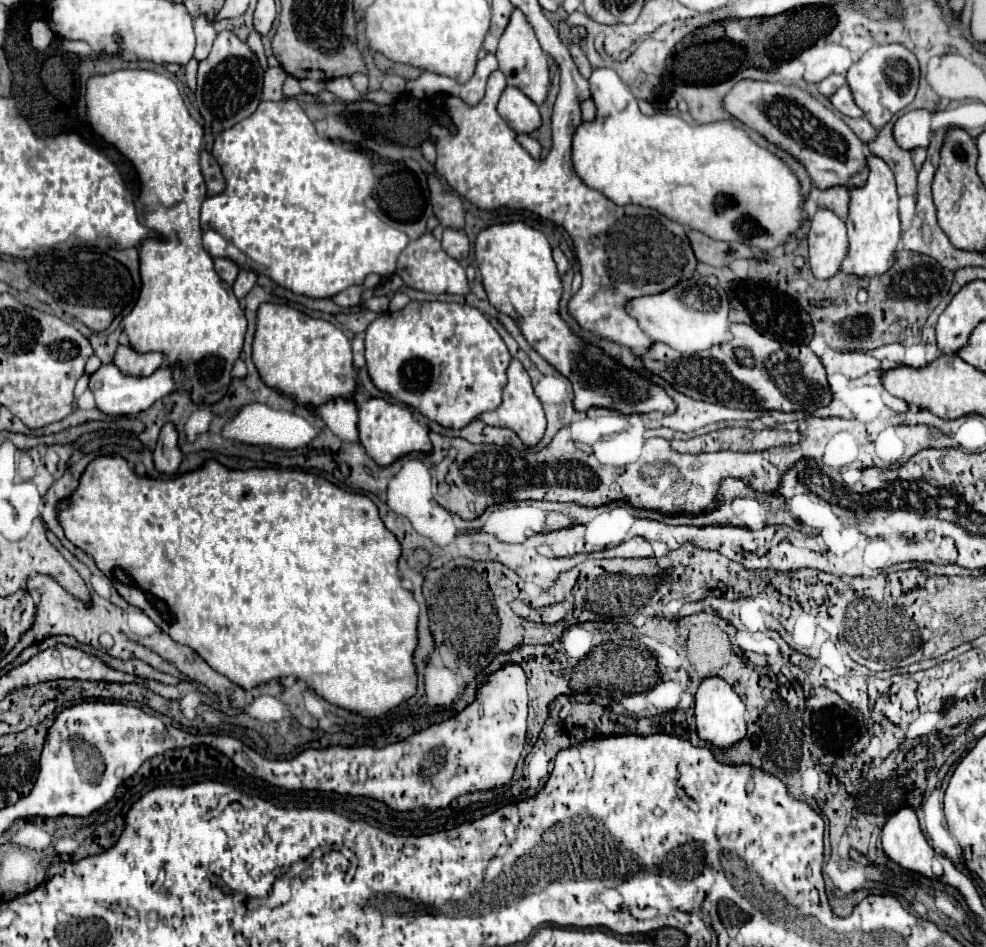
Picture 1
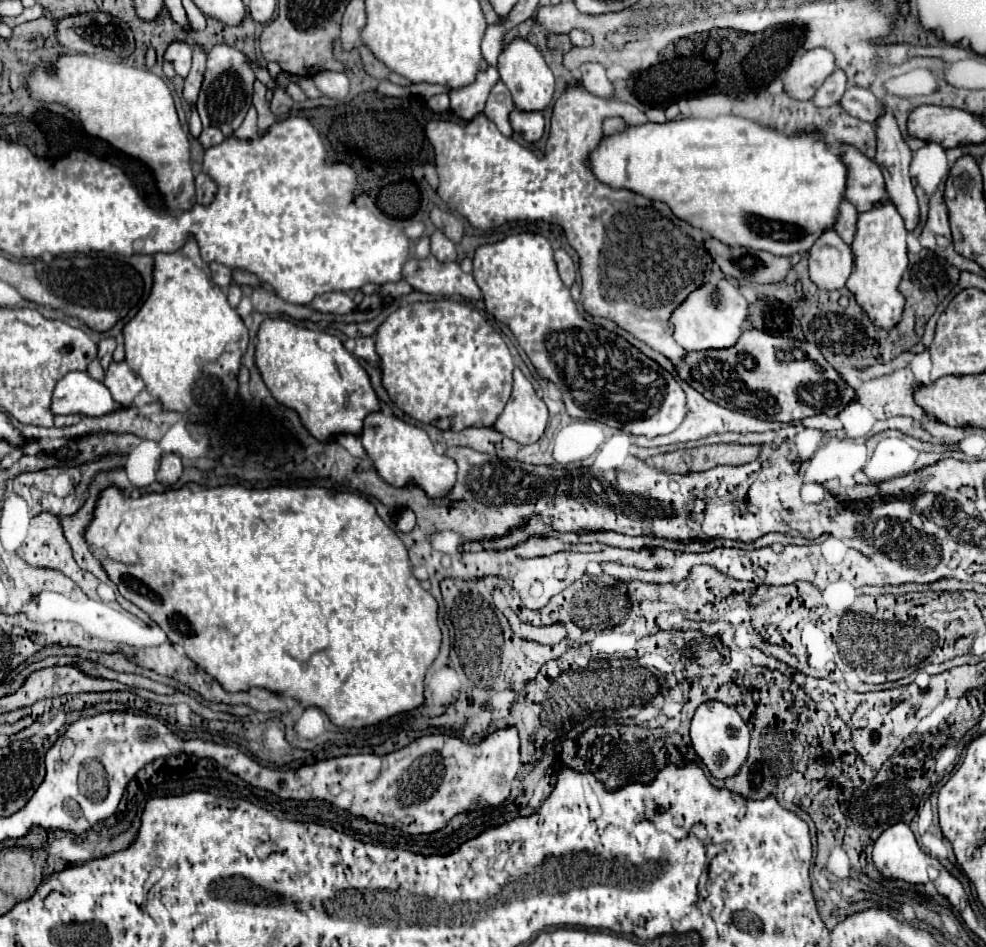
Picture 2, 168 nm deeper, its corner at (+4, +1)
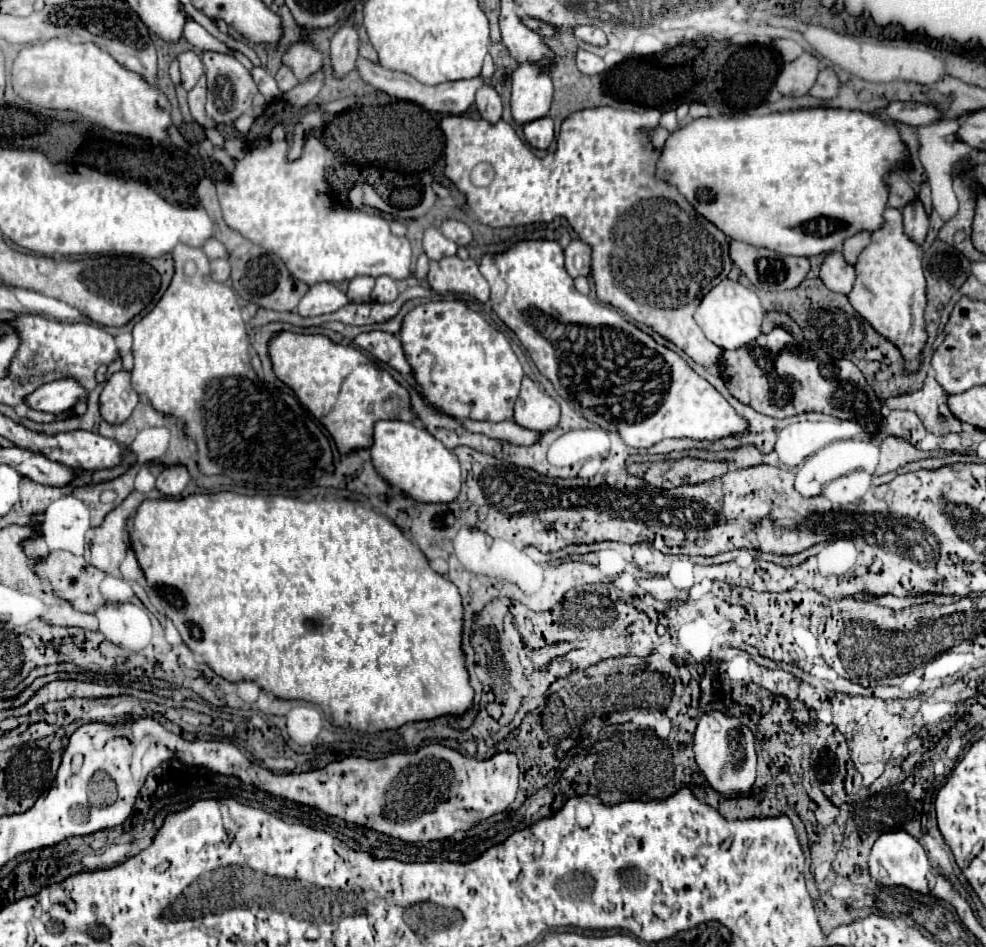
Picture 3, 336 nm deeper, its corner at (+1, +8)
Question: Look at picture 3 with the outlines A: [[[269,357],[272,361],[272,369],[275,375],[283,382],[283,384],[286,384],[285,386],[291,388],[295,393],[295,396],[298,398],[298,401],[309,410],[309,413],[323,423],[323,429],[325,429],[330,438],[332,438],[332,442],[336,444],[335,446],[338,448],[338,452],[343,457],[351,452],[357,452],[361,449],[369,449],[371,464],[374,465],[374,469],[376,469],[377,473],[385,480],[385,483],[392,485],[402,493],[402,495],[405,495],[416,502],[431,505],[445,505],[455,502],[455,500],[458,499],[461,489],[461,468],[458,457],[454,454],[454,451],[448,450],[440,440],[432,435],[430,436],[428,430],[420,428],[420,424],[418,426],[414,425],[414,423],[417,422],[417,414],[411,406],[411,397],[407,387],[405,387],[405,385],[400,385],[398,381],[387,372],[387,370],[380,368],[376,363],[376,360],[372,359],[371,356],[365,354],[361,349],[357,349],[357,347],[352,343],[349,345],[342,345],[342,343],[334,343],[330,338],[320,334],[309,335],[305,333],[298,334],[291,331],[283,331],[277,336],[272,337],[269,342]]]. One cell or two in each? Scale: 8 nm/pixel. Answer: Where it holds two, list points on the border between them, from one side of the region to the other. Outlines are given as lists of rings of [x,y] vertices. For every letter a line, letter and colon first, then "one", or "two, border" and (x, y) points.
A: two, border (413, 423), (400, 419), (384, 419), (379, 421), (373, 427), (372, 442), (369, 449)

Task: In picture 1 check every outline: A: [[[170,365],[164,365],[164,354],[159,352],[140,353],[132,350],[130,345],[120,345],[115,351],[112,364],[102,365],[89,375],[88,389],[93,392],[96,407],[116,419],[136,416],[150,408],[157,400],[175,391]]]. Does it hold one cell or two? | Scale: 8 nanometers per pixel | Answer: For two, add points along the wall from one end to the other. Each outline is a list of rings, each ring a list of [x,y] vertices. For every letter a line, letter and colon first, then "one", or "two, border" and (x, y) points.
A: two, border (112, 364), (120, 371), (134, 376), (149, 375), (159, 366), (163, 365)

